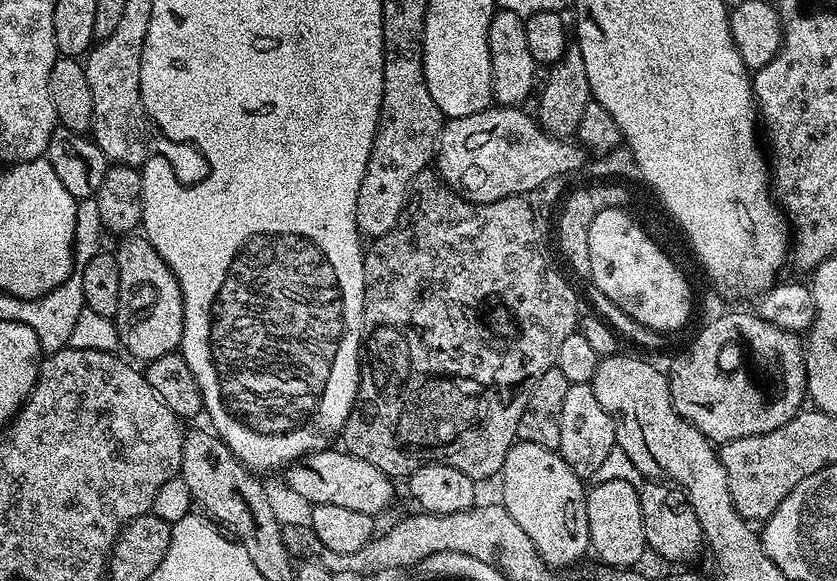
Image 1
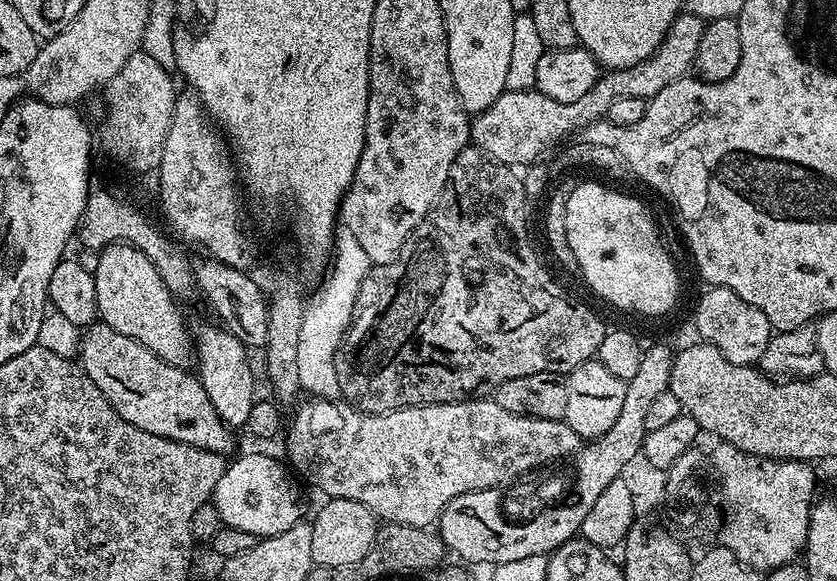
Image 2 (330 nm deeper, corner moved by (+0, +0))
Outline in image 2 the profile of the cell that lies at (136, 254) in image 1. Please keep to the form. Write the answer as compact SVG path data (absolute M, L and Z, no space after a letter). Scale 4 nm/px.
M200 324L194 328L194 364L198 369L198 375L206 394L210 397L210 402L214 410L218 410L218 418L233 430L243 429L250 418L250 410L258 399L256 393L256 376L252 373L252 364L248 361L250 355L249 349L242 343L239 338L227 328L212 324Z

